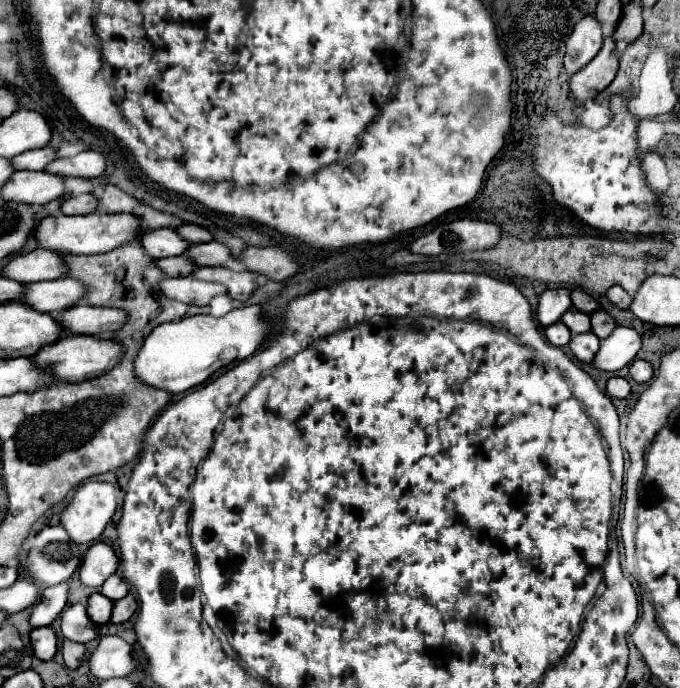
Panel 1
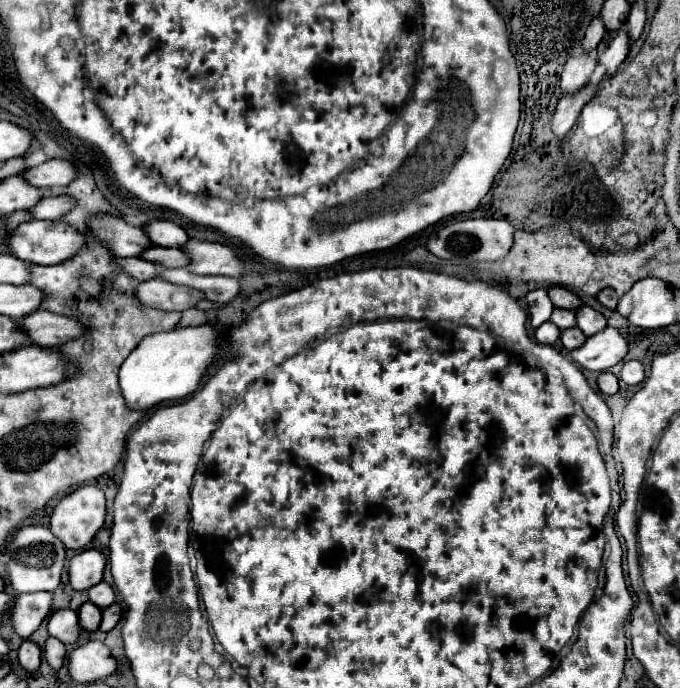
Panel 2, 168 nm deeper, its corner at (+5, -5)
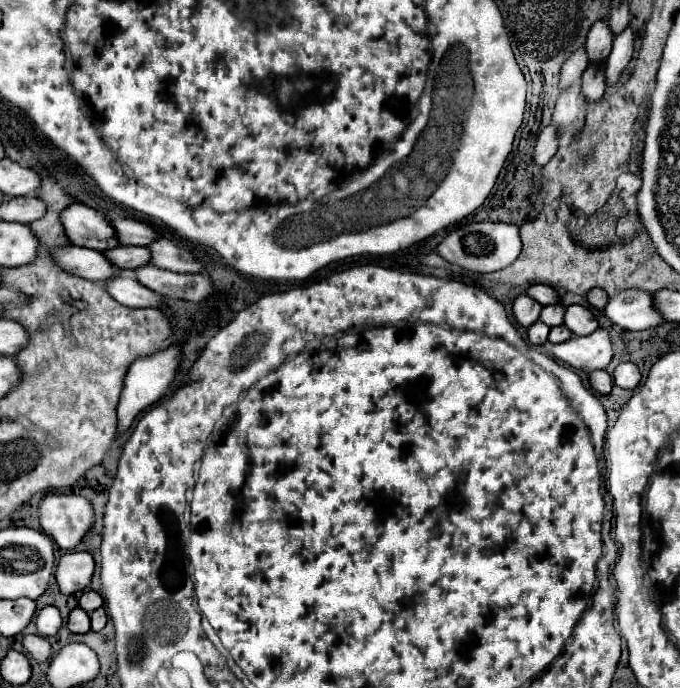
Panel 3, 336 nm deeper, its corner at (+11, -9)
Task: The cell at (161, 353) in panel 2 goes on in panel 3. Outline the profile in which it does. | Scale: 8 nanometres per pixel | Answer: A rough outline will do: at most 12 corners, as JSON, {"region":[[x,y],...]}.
{"region":[[181,349],[133,361],[117,405],[119,431],[171,387]]}

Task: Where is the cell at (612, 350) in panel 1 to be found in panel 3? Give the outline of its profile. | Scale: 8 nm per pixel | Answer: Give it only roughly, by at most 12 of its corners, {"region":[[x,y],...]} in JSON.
{"region":[[601,327],[545,349],[587,373],[605,369],[613,345]]}

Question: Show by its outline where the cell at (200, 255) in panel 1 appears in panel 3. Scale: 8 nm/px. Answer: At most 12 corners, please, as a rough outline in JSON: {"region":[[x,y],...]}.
{"region":[[121,247],[105,253],[119,269],[151,263],[147,247]]}

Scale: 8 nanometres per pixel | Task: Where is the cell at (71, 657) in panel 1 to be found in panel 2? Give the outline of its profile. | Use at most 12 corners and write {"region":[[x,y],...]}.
{"region":[[47,637],[43,653],[53,669],[65,661],[65,645]]}

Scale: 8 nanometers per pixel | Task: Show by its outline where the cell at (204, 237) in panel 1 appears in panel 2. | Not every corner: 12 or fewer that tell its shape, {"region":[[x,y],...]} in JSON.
{"region":[[171,221],[143,229],[159,247],[183,247],[187,233]]}

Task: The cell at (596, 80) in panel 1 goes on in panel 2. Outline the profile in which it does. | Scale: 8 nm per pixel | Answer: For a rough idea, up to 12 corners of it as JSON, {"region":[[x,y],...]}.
{"region":[[587,85],[563,95],[555,107],[553,125],[563,139],[577,123],[579,111],[593,97]]}

